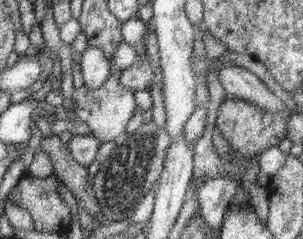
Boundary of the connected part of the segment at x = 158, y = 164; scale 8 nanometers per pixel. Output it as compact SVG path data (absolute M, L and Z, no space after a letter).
M152 119L146 120L132 134L126 133L118 138L117 147L106 156L97 174L91 178L95 197L106 220L131 218L135 207L159 179L165 160L164 149L170 145L170 141L165 128L160 128Z

